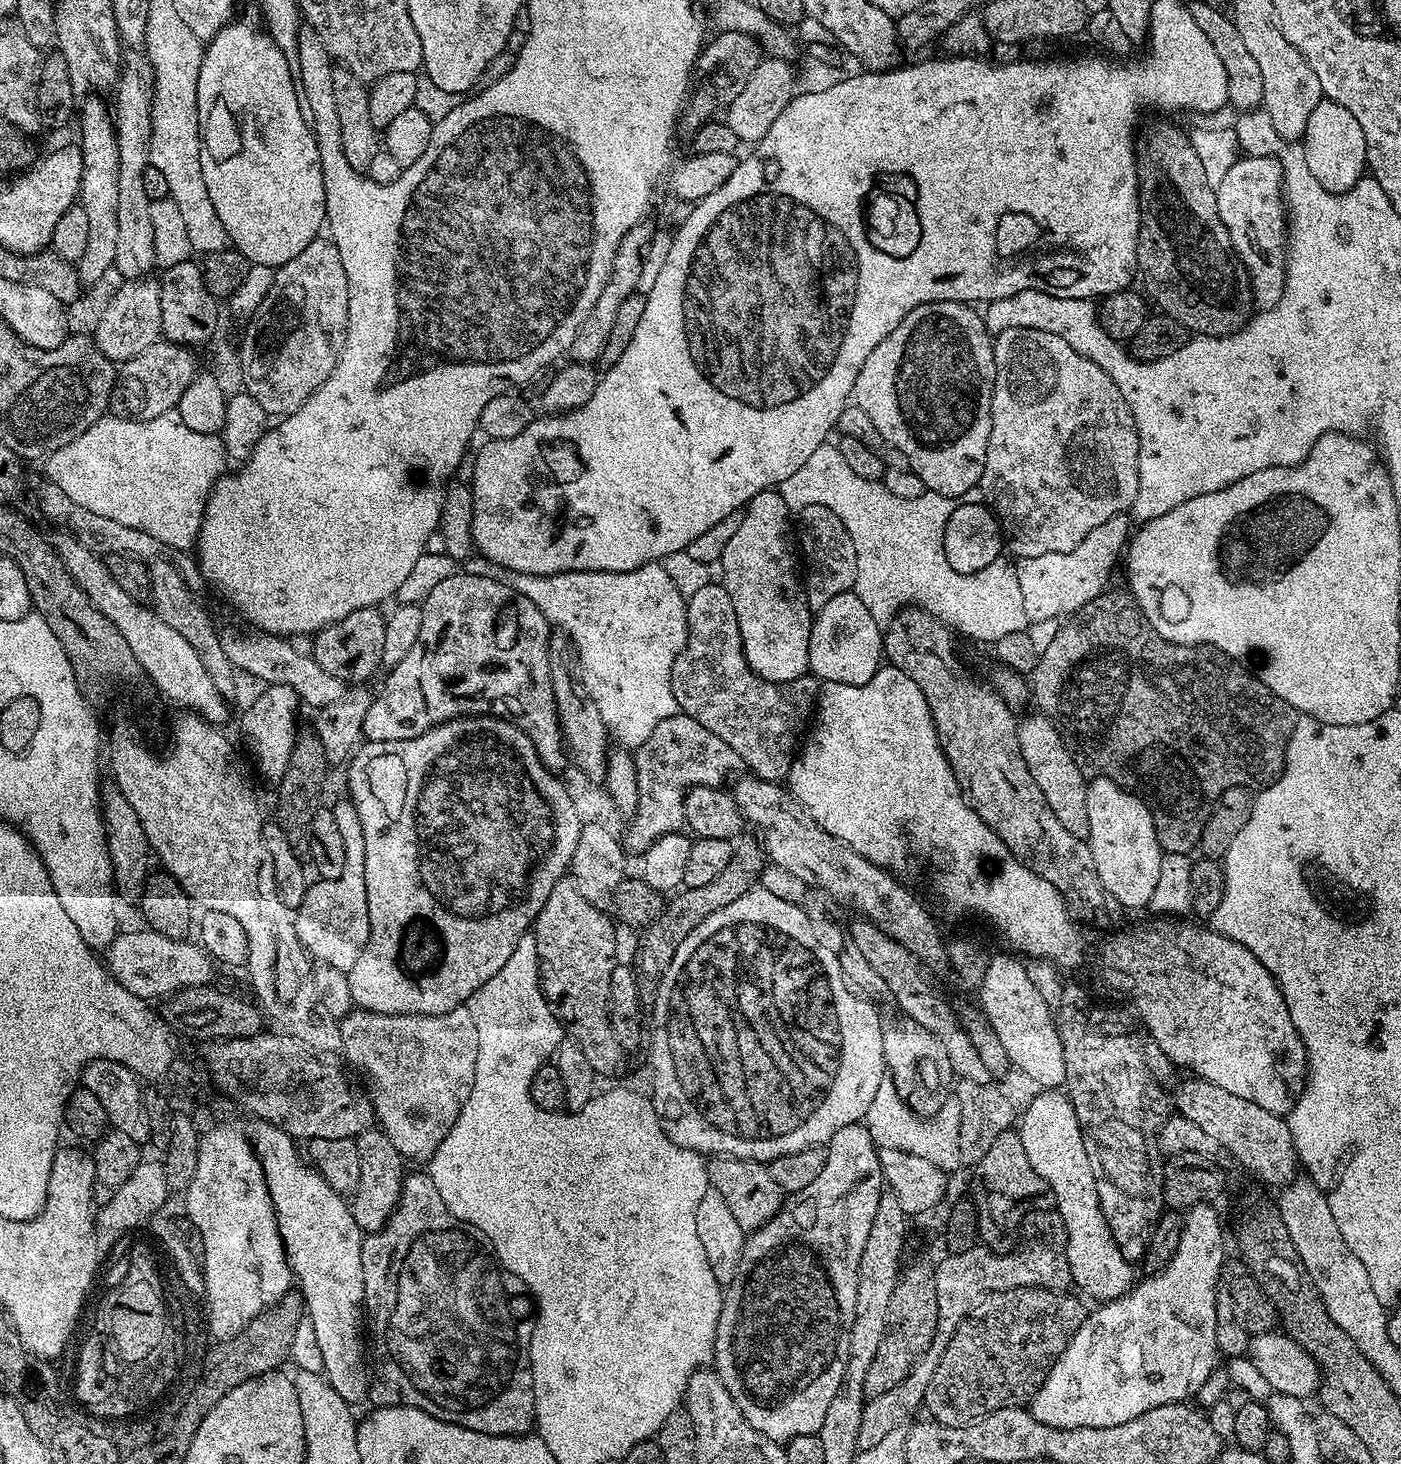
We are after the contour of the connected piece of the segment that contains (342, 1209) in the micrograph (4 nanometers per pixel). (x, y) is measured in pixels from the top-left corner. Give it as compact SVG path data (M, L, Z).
M264 1120L253 1123L250 1138L267 1180L268 1193L274 1206L278 1234L284 1243L284 1257L306 1309L306 1319L314 1326L314 1338L322 1354L322 1375L334 1386L347 1404L359 1406L370 1396L370 1372L366 1367L366 1344L362 1339L362 1305L364 1303L364 1283L362 1282L362 1242L364 1236L358 1222L354 1222L349 1201L320 1177L319 1172L298 1149L297 1141L287 1136L278 1126Z

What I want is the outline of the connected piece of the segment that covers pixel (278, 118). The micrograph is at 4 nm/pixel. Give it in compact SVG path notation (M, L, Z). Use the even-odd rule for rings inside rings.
M233 19L212 40L207 41L202 70L198 70L198 86L196 87L196 101L198 102L198 118L200 119L200 165L202 166L202 182L206 182L206 194L210 194L210 202L214 202L214 210L218 214L222 226L226 226L226 234L231 247L241 252L249 265L261 264L272 269L282 267L290 258L298 258L310 242L314 242L321 235L320 227L326 224L326 190L324 189L324 175L318 158L318 142L313 125L306 118L302 118L300 109L302 97L298 91L297 81L290 78L290 66L286 66L286 58L278 46L269 38L261 21Z

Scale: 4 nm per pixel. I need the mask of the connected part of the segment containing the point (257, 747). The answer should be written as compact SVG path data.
M270 684L263 690L265 692L254 697L252 705L245 710L240 720L240 732L261 778L278 782L286 774L290 754L298 739L296 707L301 707L302 701L296 691L285 684Z

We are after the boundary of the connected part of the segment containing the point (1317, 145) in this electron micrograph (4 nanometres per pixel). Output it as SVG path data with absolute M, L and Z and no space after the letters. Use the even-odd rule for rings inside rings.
M1322 99L1310 114L1310 122L1302 137L1304 144L1304 168L1328 192L1348 192L1359 180L1365 179L1368 166L1366 154L1366 134L1362 134L1362 126L1354 119L1350 110L1338 106L1338 102Z

